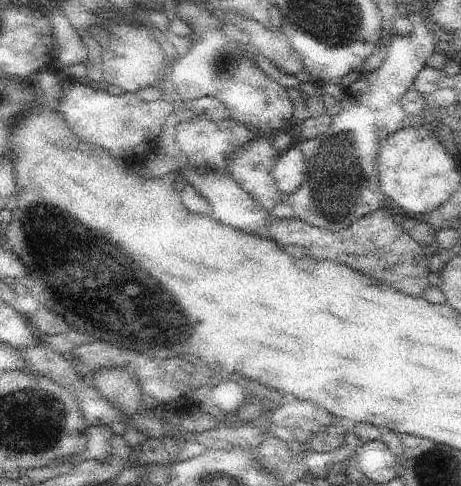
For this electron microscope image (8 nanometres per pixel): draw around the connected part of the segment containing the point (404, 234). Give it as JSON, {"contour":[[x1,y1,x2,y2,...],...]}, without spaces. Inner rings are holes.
{"contour":[[392,206,379,208,373,213,364,215,342,232,330,232,309,225,299,218,281,219,271,214,268,219,267,232,282,247,289,244,303,246,309,257,316,260,341,262,350,268,379,279,380,282,385,282,407,295,421,298,425,289,435,283,429,267,431,250,415,242,410,233,393,220,391,211,397,210]]}

